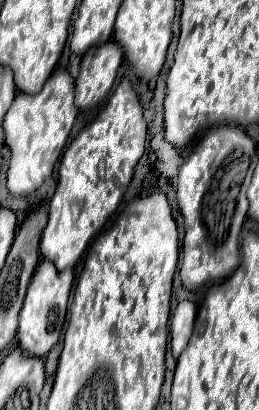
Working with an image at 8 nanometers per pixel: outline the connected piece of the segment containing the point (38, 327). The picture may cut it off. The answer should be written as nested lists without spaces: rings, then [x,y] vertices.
[[[41,260],[31,282],[29,282],[29,288],[27,288],[27,296],[25,296],[25,302],[23,302],[23,308],[21,308],[21,314],[19,314],[19,330],[17,330],[17,340],[19,340],[19,346],[23,352],[27,352],[29,356],[39,356],[43,358],[59,340],[61,336],[61,328],[63,328],[63,322],[65,322],[65,316],[61,318],[61,324],[55,326],[55,330],[51,328],[49,324],[49,310],[57,304],[55,298],[57,298],[57,286],[59,286],[59,272],[53,268],[53,264],[49,264],[49,260]]]

